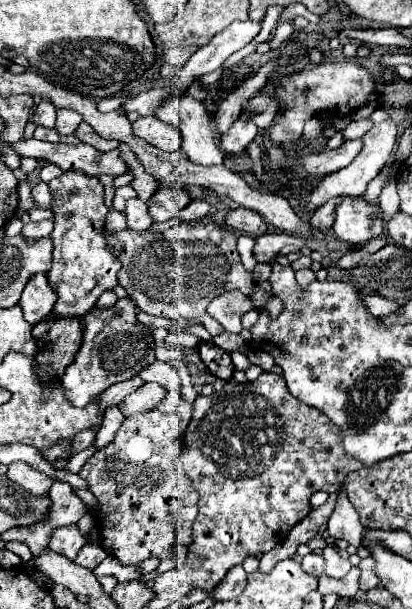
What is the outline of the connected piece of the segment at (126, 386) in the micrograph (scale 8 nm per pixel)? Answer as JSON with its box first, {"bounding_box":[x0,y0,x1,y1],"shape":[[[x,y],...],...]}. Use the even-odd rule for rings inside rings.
{"bounding_box":[98,375,144,415],"shape":[[[136,375],[136,377],[128,379],[128,381],[120,381],[120,383],[108,387],[108,389],[100,395],[100,403],[98,403],[98,405],[100,405],[100,415],[104,415],[104,411],[106,411],[108,407],[118,405],[126,395],[132,393],[132,387],[136,387],[136,385],[140,385],[140,383],[144,383],[144,381]]]}

